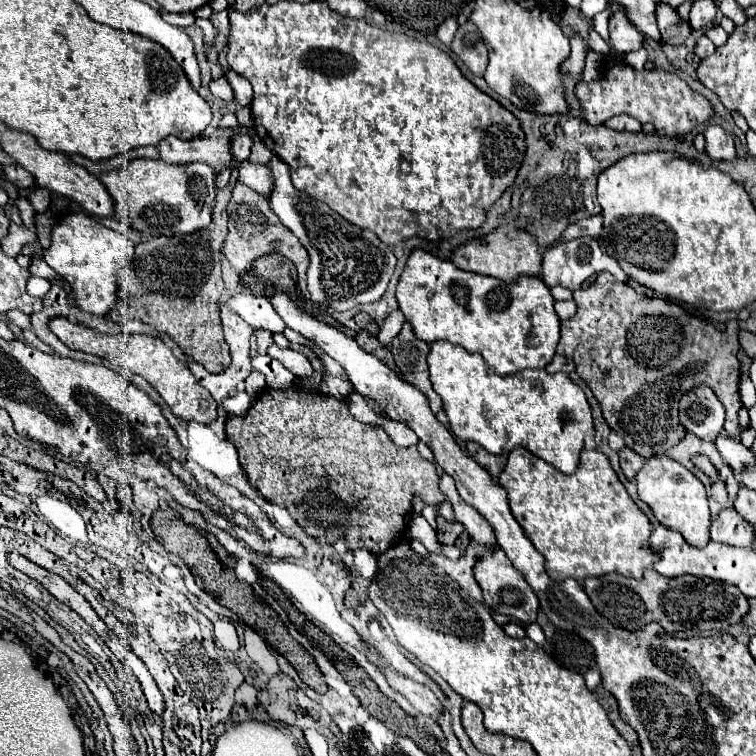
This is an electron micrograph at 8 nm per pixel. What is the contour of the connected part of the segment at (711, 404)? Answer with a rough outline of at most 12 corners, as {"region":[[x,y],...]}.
{"region":[[698,385],[680,399],[680,423],[714,441],[724,429],[724,405]]}

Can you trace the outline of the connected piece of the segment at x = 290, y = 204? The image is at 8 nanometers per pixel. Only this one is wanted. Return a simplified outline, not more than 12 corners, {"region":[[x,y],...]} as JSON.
{"region":[[276,155],[270,207],[308,251],[310,299],[378,301],[396,267],[372,231],[296,191]]}

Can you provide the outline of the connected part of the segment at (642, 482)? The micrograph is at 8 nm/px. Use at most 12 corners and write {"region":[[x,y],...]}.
{"region":[[656,455],[636,475],[654,517],[692,547],[710,541],[704,485]]}

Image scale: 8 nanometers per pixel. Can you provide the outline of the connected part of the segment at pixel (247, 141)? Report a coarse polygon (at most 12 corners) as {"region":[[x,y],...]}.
{"region":[[238,135],[232,143],[236,159],[248,159],[252,139]]}

